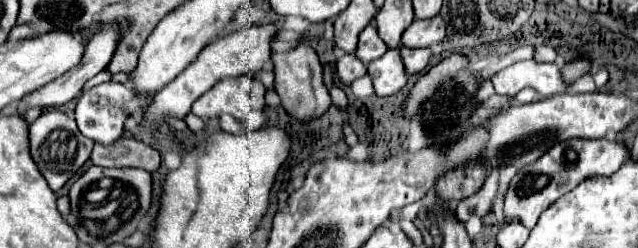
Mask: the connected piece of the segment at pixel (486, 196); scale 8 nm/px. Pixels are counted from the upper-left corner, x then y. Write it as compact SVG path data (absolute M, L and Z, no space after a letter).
M489 170L489 176L481 186L481 190L473 198L467 198L463 204L457 204L457 220L465 224L471 216L485 216L487 212L491 212L497 184L499 184L499 170Z

